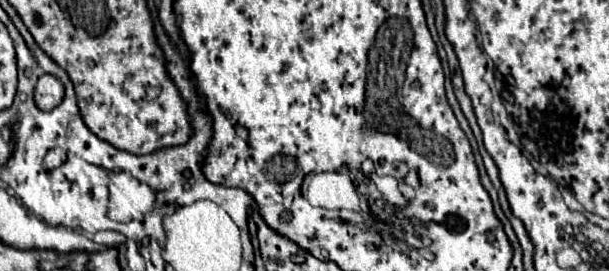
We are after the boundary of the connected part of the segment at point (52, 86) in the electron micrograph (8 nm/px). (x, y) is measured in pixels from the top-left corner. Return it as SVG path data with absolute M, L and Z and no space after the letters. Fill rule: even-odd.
M53 75L39 77L35 87L35 103L39 109L51 111L63 101L63 97L65 97L65 85L57 77Z

